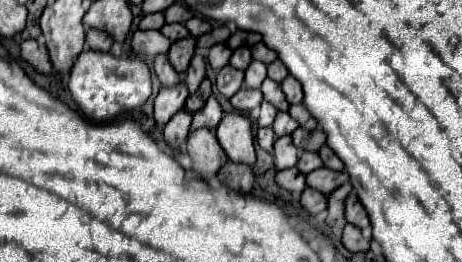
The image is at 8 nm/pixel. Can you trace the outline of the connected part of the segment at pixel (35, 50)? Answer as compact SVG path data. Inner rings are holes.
M26 40L20 44L20 56L40 74L50 74L52 72L52 64L48 58L48 50L46 46L38 44L36 40Z

